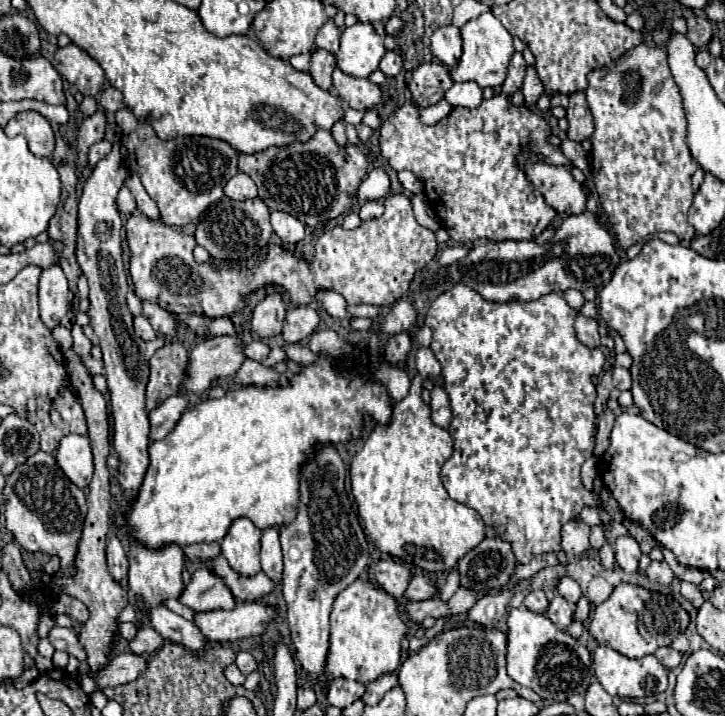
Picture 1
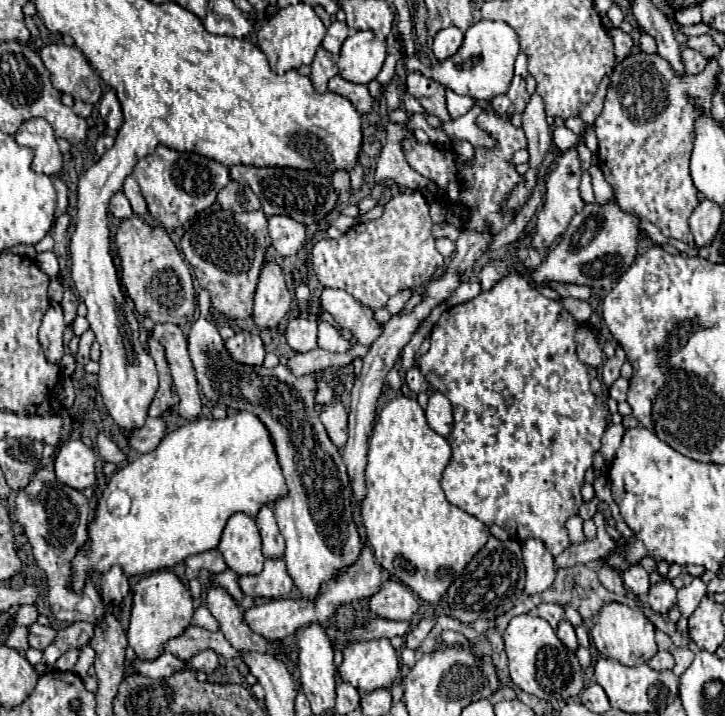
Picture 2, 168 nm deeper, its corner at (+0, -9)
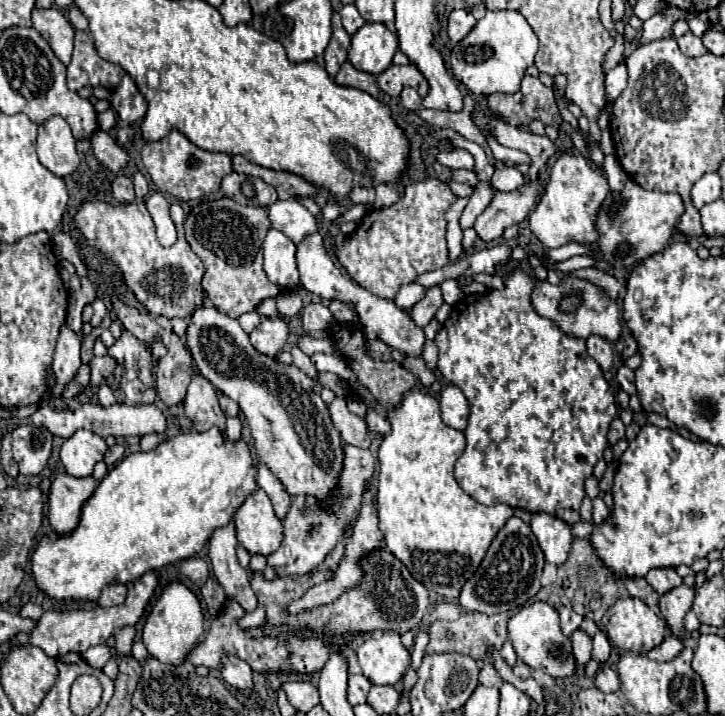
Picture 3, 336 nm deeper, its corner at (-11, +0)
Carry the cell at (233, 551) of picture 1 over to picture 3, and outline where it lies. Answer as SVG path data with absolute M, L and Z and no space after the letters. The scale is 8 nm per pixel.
M261 488L239 506L233 522L237 526L237 540L249 554L269 556L283 540L283 526Z

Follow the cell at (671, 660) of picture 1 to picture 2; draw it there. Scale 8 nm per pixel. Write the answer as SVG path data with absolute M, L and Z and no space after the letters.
M658 651L650 661L648 665L656 671L662 671L662 669L672 669L674 667L674 657L670 651Z

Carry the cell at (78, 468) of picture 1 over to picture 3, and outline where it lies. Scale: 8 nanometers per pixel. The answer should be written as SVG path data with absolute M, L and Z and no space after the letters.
M77 430L61 446L61 462L67 474L83 478L93 476L93 468L103 460L107 446L101 436L91 430Z

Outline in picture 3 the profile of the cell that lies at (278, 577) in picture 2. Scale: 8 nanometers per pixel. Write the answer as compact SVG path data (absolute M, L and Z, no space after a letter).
M343 444L343 450L345 450L345 462L343 462L343 472L341 472L341 482L339 482L341 490L335 490L333 496L329 498L331 512L321 512L315 498L311 498L311 496L293 498L291 510L283 522L283 542L271 556L267 556L267 564L271 568L275 568L277 576L311 574L325 560L325 556L335 548L335 544L339 542L343 532L349 528L351 520L357 518L363 484L373 478L375 458L369 450L361 450L361 448L355 448L349 444Z

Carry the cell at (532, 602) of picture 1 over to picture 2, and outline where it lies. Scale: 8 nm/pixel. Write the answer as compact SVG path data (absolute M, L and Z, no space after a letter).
M542 603L542 605L538 605L538 615L540 615L542 619L546 619L554 629L558 627L558 623L560 623L562 619L566 619L564 609L562 609L560 605L556 605L556 603Z

